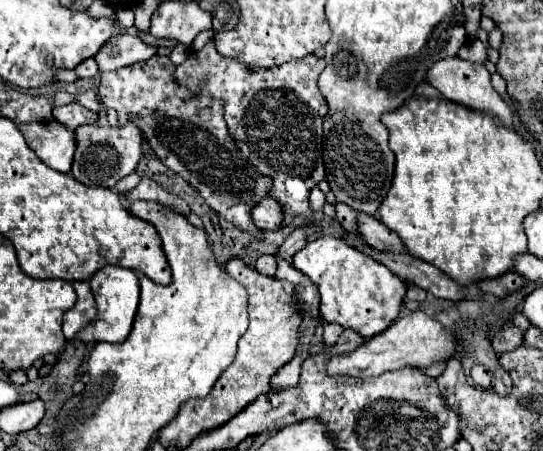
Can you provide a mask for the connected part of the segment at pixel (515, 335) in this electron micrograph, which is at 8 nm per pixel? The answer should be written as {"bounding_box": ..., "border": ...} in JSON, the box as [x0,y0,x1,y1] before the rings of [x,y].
{"bounding_box":[491,324,523,354],"border":[[[505,324],[505,326],[493,336],[491,344],[493,344],[493,348],[495,348],[497,354],[505,354],[505,352],[509,352],[509,350],[519,348],[519,346],[523,344],[521,338],[523,338],[523,332],[521,332],[519,328],[515,328],[513,324]]]}

